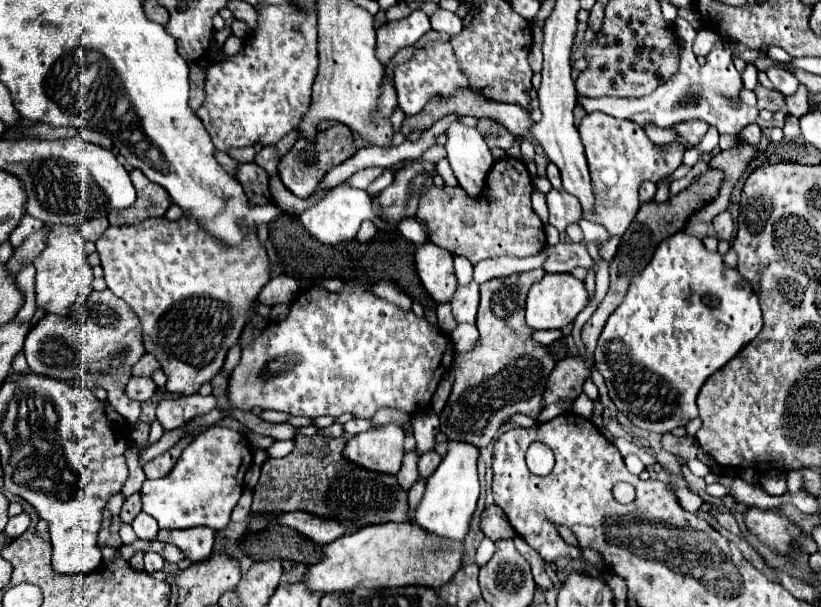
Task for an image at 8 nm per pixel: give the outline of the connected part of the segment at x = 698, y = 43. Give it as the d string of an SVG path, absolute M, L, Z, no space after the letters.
M700 29L694 39L694 53L706 57L712 51L716 41L718 41L718 35L712 29Z

